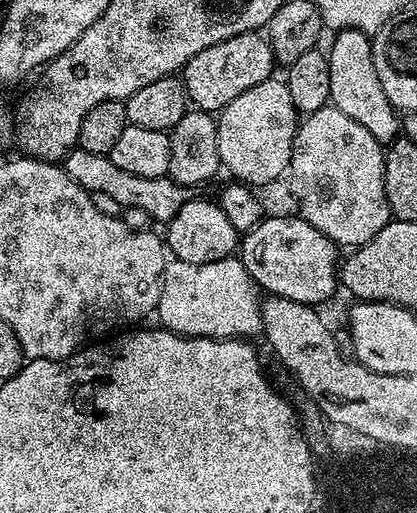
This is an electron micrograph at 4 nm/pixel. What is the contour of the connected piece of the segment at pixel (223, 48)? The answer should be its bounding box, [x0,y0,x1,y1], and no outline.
[182,31,277,113]

